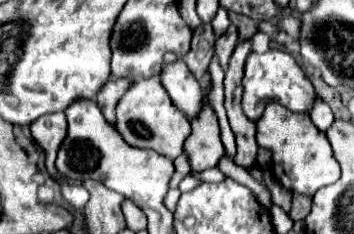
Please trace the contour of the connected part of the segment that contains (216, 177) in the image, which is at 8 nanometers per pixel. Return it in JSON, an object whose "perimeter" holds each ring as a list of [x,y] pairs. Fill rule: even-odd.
{"perimeter":[[[208,169],[204,173],[192,173],[194,177],[200,177],[202,181],[212,181],[212,183],[220,183],[226,179],[226,175],[220,169]]]}

